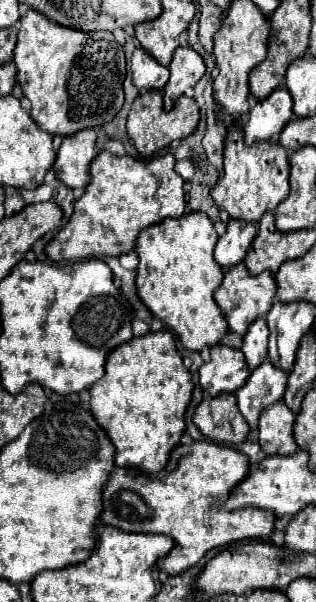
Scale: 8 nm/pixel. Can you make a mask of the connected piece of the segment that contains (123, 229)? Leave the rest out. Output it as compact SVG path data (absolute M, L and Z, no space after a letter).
M102 150L90 164L90 184L86 186L86 192L80 200L74 204L74 214L68 220L64 228L58 230L58 234L46 244L46 254L54 262L64 262L64 260L84 260L84 258L102 258L102 256L122 256L134 250L136 238L140 230L162 222L164 218L172 216L182 216L186 208L186 198L184 198L184 180L180 174L174 172L174 156L158 156L150 162L136 160L132 156L114 156L106 150Z

